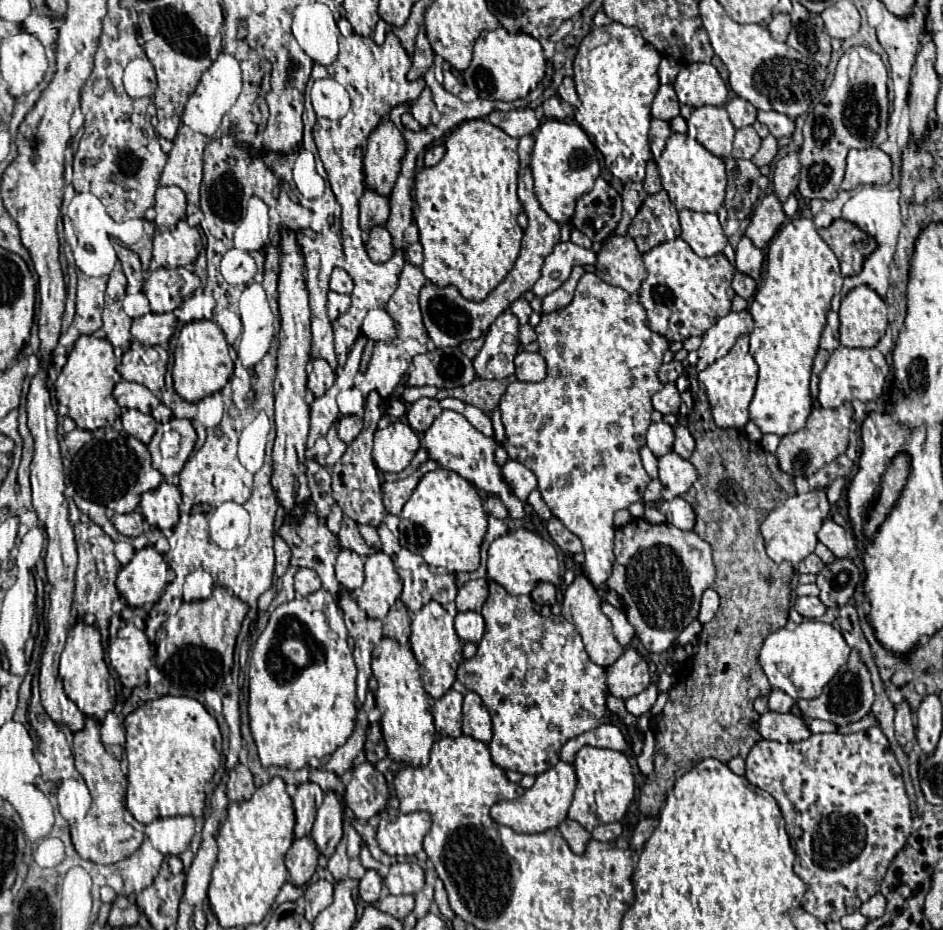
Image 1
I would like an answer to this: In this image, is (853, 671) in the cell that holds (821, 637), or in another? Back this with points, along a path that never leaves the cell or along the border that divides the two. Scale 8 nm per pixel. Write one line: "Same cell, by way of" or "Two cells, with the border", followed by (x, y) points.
Two cells, with the border (796, 700), (819, 697), (825, 685), (833, 679), (837, 671), (844, 664), (848, 663), (851, 648)

